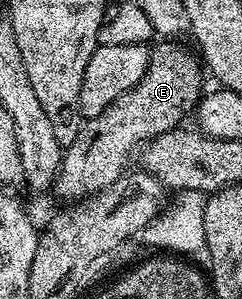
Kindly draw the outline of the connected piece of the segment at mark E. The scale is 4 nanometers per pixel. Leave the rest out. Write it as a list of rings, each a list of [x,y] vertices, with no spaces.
[[[162,40],[159,43],[150,51],[148,72],[140,76],[140,84],[124,92],[124,96],[112,100],[112,104],[108,104],[100,116],[85,119],[80,136],[76,136],[76,140],[65,147],[62,166],[52,187],[53,193],[63,198],[63,203],[73,204],[111,186],[117,178],[127,173],[126,157],[134,149],[135,153],[156,136],[179,129],[185,123],[182,121],[186,114],[195,113],[204,93],[204,70],[195,51],[177,46],[179,43],[174,40]]]

